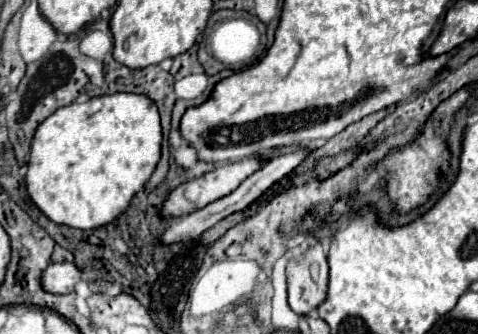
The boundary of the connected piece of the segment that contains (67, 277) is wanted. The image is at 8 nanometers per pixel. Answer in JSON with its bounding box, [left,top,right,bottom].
[43,263,81,293]

